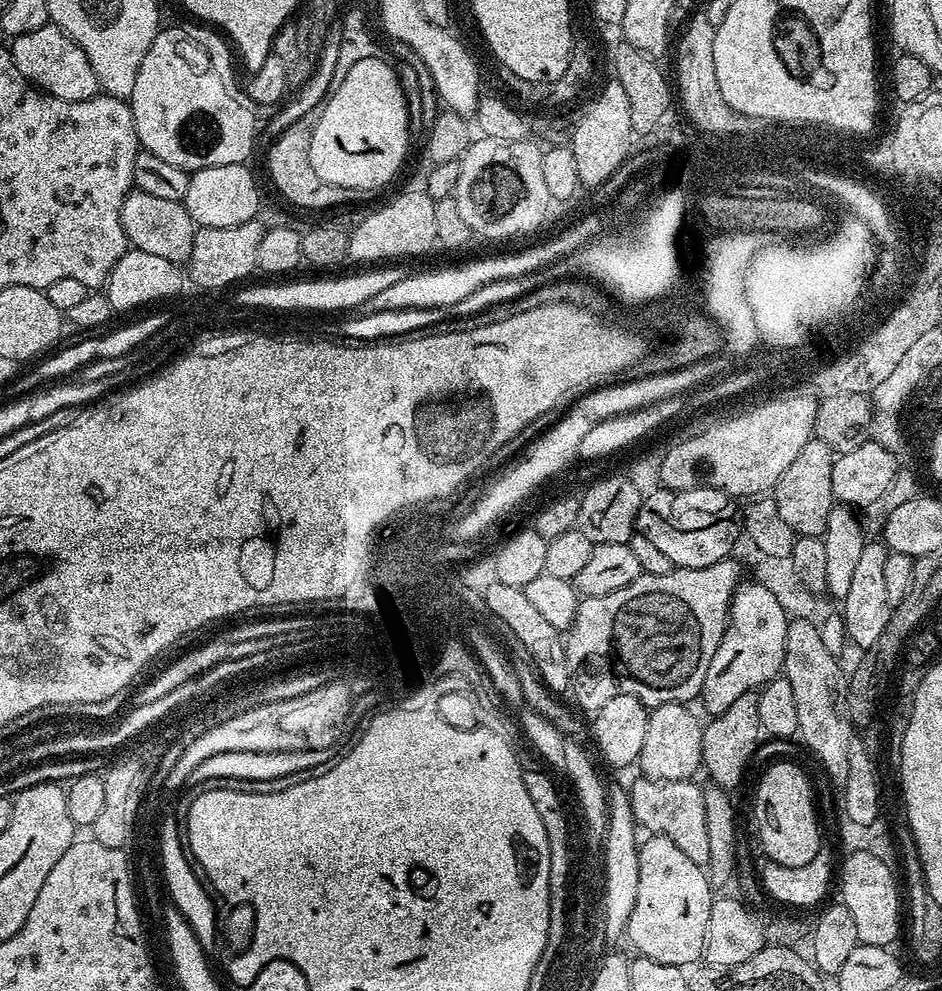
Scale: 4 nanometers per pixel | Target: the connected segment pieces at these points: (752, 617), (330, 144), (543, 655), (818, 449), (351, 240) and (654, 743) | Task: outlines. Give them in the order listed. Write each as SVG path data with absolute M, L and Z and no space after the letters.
M741 582L736 585L736 590L732 594L732 605L728 607L728 627L722 634L722 642L718 642L718 650L714 650L714 658L710 658L710 670L706 670L706 678L700 687L699 699L704 700L704 708L708 714L719 714L730 710L734 702L738 702L743 696L755 693L781 675L789 623L788 615L783 612L782 606L766 586L757 582L751 584Z
M373 54L348 65L348 71L339 77L319 109L314 134L310 138L310 166L314 166L314 174L339 188L361 188L366 194L371 193L371 188L390 183L408 156L410 104L400 88L397 69L387 59L379 60L378 57Z
M497 580L490 586L484 598L483 606L489 608L493 617L502 618L503 622L518 634L519 641L529 650L529 656L535 664L536 671L539 673L545 687L553 694L567 693L570 688L572 671L568 668L568 659L566 658L566 640L562 632L546 622L541 611L534 607L533 603L526 598L523 588L506 586Z
M813 438L806 442L806 446L802 446L798 458L794 458L794 462L786 466L782 478L778 478L774 489L778 514L782 514L786 526L790 526L797 536L823 537L824 527L830 518L830 510L834 507L833 463L834 453L831 446Z
M427 191L404 192L396 196L385 208L372 212L356 229L351 229L348 237L348 254L356 260L380 260L376 262L392 262L395 256L416 256L419 252L428 252L436 244L436 231L434 230L434 206L436 201L429 198Z
M684 702L674 704L659 704L657 708L651 709L646 722L646 738L642 742L642 754L638 761L643 775L649 780L665 780L666 782L678 782L679 780L692 780L695 772L702 768L702 720L699 720L691 712L689 705Z

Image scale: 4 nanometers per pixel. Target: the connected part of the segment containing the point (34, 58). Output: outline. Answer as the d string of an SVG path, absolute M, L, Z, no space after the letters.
M49 22L30 34L22 34L11 41L10 51L14 58L14 66L18 66L18 74L22 74L28 83L48 92L54 98L62 98L70 102L82 102L97 95L101 91L100 80L90 66L90 58L73 42L67 34Z

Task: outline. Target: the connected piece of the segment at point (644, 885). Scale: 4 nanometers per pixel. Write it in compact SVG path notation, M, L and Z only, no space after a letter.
M649 835L648 841L639 845L638 858L638 892L634 903L633 913L626 933L629 940L637 949L639 955L663 964L679 964L689 966L703 957L704 946L707 942L707 927L710 926L710 912L714 899L713 885L710 877L701 865L690 862L674 842L665 836Z

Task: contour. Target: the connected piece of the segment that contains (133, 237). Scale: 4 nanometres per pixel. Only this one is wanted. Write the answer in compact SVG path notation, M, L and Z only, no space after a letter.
M133 190L122 202L120 217L132 248L142 250L146 254L154 254L158 258L166 258L166 262L177 266L187 265L190 250L194 250L194 234L198 225L190 218L183 202L157 198L154 194Z

